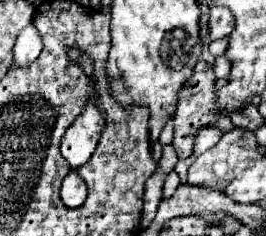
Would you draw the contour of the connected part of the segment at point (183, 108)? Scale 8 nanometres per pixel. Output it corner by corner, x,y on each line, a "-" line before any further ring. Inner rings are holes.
198,63
194,67
192,77
182,85
182,89
178,91
178,103
176,103
176,115
174,115
174,147
178,157
186,159
192,153
194,147
194,135
200,127
208,127
214,125
218,121
218,117
214,115
214,99
216,99
216,89
214,89
214,71
208,63

